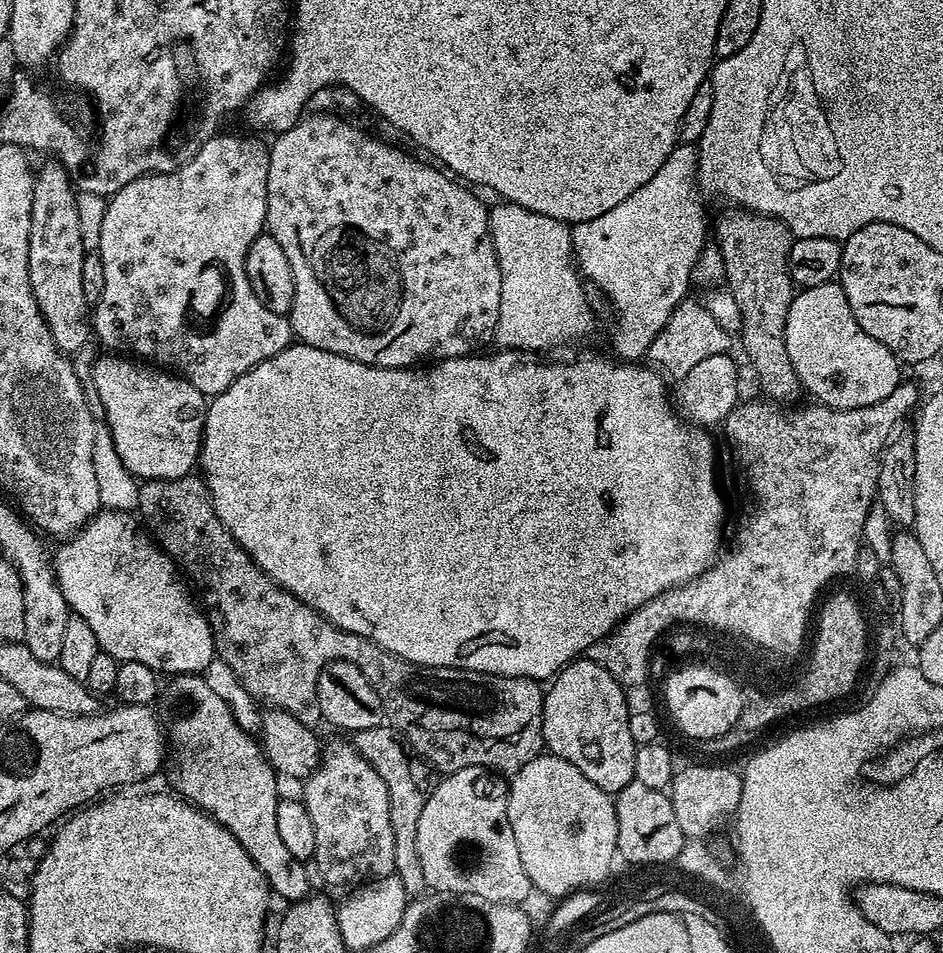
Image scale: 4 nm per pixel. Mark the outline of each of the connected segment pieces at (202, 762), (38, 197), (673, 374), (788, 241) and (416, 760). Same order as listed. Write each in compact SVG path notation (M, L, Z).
M176 674L172 680L163 685L162 704L168 707L168 724L166 720L166 772L172 783L171 791L179 794L189 804L196 805L201 812L207 812L213 820L217 820L250 854L250 858L262 870L269 889L276 892L284 902L295 902L309 895L308 872L305 861L294 858L290 850L282 843L278 834L278 802L282 795L278 792L276 778L278 773L264 755L263 747L257 737L252 736L236 721L232 708L204 681L200 674Z
M59 162L44 164L35 173L32 181L32 205L30 206L30 284L34 296L48 324L54 342L61 352L73 354L84 343L90 340L90 306L86 302L86 294L82 291L82 262L86 249L82 242L82 229L78 227L77 189L68 177L68 171Z
M692 298L684 299L669 316L669 320L664 325L662 331L654 338L649 350L647 352L647 359L654 363L665 374L667 379L671 378L674 382L679 382L694 368L698 366L698 363L702 362L705 358L710 358L713 354L720 354L731 351L731 344L734 344L733 335L726 329L720 326L719 322L714 319L714 316L710 314L708 309L701 301L694 301Z
M751 210L728 211L732 212L726 213L716 224L716 236L720 239L718 251L724 263L726 288L731 292L741 312L739 343L740 340L744 343L744 352L756 371L756 380L760 383L761 390L764 391L761 393L773 402L796 402L792 400L802 395L802 387L786 350L787 312L794 297L794 283L788 268L788 255L794 241L792 231L777 216L763 216L761 212Z
M384 722L370 729L358 730L350 742L358 754L378 770L378 778L386 782L390 794L390 826L394 830L394 875L402 882L409 897L415 898L428 888L426 874L422 874L422 858L418 858L418 818L422 818L422 809L434 787L433 769L427 760L410 751L395 728Z

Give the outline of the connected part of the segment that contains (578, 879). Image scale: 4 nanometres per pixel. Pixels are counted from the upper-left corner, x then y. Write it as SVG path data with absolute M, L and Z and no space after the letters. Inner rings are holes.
M541 754L526 762L514 773L508 786L508 817L522 866L537 893L563 898L577 889L603 885L601 877L607 871L612 845L618 842L616 802L606 790L594 786L578 766L570 766L566 758L551 754Z

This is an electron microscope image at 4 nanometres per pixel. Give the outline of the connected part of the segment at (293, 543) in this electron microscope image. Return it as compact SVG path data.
M293 342L293 343L291 343L291 344L289 344L289 346L288 346L288 348L287 348L287 349L286 349L286 350L282 350L282 351L281 351L281 352L279 352L279 353L278 353L278 354L274 354L274 358L266 358L266 362L262 362L262 363L261 363L261 364L259 364L259 365L258 365L258 366L254 366L254 367L253 367L253 368L251 368L251 369L250 369L250 371L249 371L249 372L247 372L247 373L246 373L246 374L242 374L242 378L238 378L238 379L237 379L237 380L235 380L235 381L234 381L234 382L230 382L230 386L226 386L226 390L222 390L222 394L218 394L218 395L217 395L217 396L214 396L214 397L211 397L211 399L209 399L209 400L208 400L208 401L207 401L207 405L208 405L208 413L207 413L207 414L206 414L206 415L205 415L205 416L204 416L204 437L203 437L203 438L202 438L202 442L201 442L201 443L200 443L200 458L199 458L199 461L198 461L198 468L199 468L199 471L200 471L200 472L201 472L201 473L202 473L202 479L203 479L203 482L204 482L204 484L205 484L205 486L207 486L207 488L208 488L208 497L209 497L209 498L210 498L210 499L211 499L211 500L212 500L212 505L213 505L213 506L214 506L214 510L215 510L215 511L216 511L216 513L217 513L217 514L218 514L218 518L219 518L219 519L220 519L220 521L221 521L221 522L222 522L222 523L224 523L224 525L225 525L225 526L226 526L226 530L227 530L227 531L228 531L228 532L229 532L229 533L230 533L230 534L231 534L231 536L233 536L233 537L234 537L234 539L235 539L235 540L237 540L237 542L239 542L239 543L240 543L240 545L241 545L241 546L242 546L242 547L243 547L243 548L244 548L244 549L245 549L245 550L246 550L246 554L247 554L247 555L248 555L248 556L249 556L249 558L250 558L250 559L252 559L252 561L253 561L253 562L254 562L254 563L255 563L255 564L256 564L256 565L257 565L257 566L259 566L259 567L260 567L260 569L262 569L262 571L264 571L264 572L265 572L265 573L266 573L266 574L267 574L267 575L268 575L268 576L269 576L269 577L270 577L270 579L272 579L272 581L274 581L274 583L276 583L276 585L277 585L277 586L279 586L279 588L285 588L285 589L286 589L286 591L288 591L288 592L289 592L289 593L290 593L290 594L294 594L294 595L295 595L295 596L296 596L296 597L298 597L298 599L300 599L300 601L302 601L302 603L304 603L304 604L309 604L309 606L311 606L311 607L312 607L312 609L314 609L314 611L316 611L316 612L320 612L320 613L322 613L322 615L323 615L323 616L324 616L324 617L325 617L325 618L326 618L326 619L327 619L327 620L328 620L328 621L329 621L329 622L330 622L330 623L332 623L332 624L333 624L333 625L334 625L334 626L338 626L338 627L339 627L339 628L341 628L341 629L342 629L342 630L346 630L346 631L347 631L347 632L349 632L349 633L350 633L350 634L358 634L358 635L359 635L359 636L361 636L361 637L362 637L362 638L366 638L366 639L367 639L367 640L369 640L369 641L370 641L370 642L374 642L374 643L375 643L375 644L377 644L377 645L378 645L378 646L382 646L382 647L383 647L383 648L384 648L384 649L385 649L385 650L387 650L387 652L389 652L389 653L390 653L390 654L394 654L394 655L395 655L395 656L397 656L397 657L398 657L398 658L402 658L402 659L403 659L403 660L405 660L405 661L406 661L406 662L414 662L414 663L415 663L415 664L419 664L419 665L420 665L420 667L422 667L422 668L464 668L464 669L465 669L465 670L466 670L466 671L468 671L468 672L485 672L485 674L494 674L494 675L495 675L495 676L525 676L525 677L526 677L526 678L530 678L530 679L531 679L531 680L538 680L538 681L541 681L541 682L548 682L548 681L551 681L551 679L552 679L552 677L553 677L553 676L555 676L555 675L556 675L556 673L557 673L557 672L559 672L559 671L560 671L560 669L562 669L562 668L564 668L564 667L565 667L565 666L566 666L566 665L567 665L567 664L570 664L570 663L572 663L572 661L573 661L573 660L575 660L575 659L577 659L577 658L580 658L580 657L583 657L583 656L584 656L584 655L585 655L585 653L587 653L587 650L588 650L588 648L589 648L589 647L590 647L590 646L594 646L594 645L595 645L595 644L596 644L596 643L598 643L598 641L600 641L600 640L603 640L603 639L604 639L604 637L605 637L605 636L611 636L611 635L612 635L612 633L613 633L613 631L614 631L614 629L615 629L615 628L616 628L616 627L617 627L617 625L619 625L619 624L616 624L616 623L618 623L618 622L619 622L619 620L624 620L624 619L626 619L626 618L627 618L627 616L628 616L628 615L630 615L630 614L631 614L631 612L632 612L632 611L634 611L634 610L635 610L635 608L640 608L640 607L642 607L642 606L643 606L643 604L644 604L644 607L645 607L645 606L648 606L648 605L651 605L651 603L652 603L652 601L653 601L653 600L655 600L655 599L656 599L656 597L657 597L657 596L659 596L659 595L661 595L661 594L664 594L664 593L667 593L667 592L668 592L668 591L669 591L669 590L675 590L675 589L677 589L677 588L679 588L679 587L680 587L680 585L681 585L681 584L688 584L688 583L689 583L689 582L691 582L691 581L692 581L692 580L696 580L696 579L698 579L698 577L700 577L700 575L702 575L702 573L703 573L703 572L704 572L704 571L705 571L705 570L707 570L707 569L708 569L708 568L711 568L711 567L712 567L712 565L713 565L713 564L715 564L715 563L716 563L716 561L717 561L717 559L718 559L718 557L719 557L719 556L720 556L720 555L721 555L721 552L722 552L722 544L721 544L721 548L720 548L720 535L722 535L722 534L723 534L723 532L724 532L724 496L723 496L723 494L722 494L722 493L720 493L720 488L719 488L719 486L718 486L718 485L716 485L716 444L715 444L715 442L714 442L714 441L712 441L712 436L711 436L711 434L710 434L710 433L708 433L708 432L711 432L711 431L708 431L708 430L705 430L705 429L704 429L704 428L703 428L703 427L700 427L700 426L693 426L693 425L692 425L692 424L691 424L691 423L689 423L689 421L688 421L688 420L687 420L687 419L684 419L684 418L682 418L682 416L681 416L681 413L680 413L680 412L679 412L679 411L677 411L677 409L676 409L676 408L675 408L675 407L674 407L674 400L673 400L673 397L672 397L672 396L671 396L671 395L670 395L670 392L669 392L669 389L668 389L668 392L667 392L667 390L666 390L666 389L664 389L664 384L666 384L666 380L665 380L665 377L664 377L664 376L663 376L663 375L661 375L661 373L660 373L660 372L659 372L659 371L657 371L657 369L656 369L656 368L655 368L655 367L652 367L652 366L649 366L649 365L648 365L648 364L647 364L647 363L644 363L644 362L621 362L621 361L620 361L620 360L619 360L619 359L616 359L616 358L613 358L613 357L612 357L612 356L611 356L611 355L608 355L608 356L609 356L609 357L608 357L608 356L580 356L580 357L578 357L578 358L577 358L577 360L568 360L568 361L566 361L566 362L565 362L565 364L539 364L539 362L538 362L538 361L536 361L536 360L539 360L539 359L537 359L537 357L536 357L536 356L535 356L535 355L532 355L532 354L529 354L529 353L526 353L526 352L521 352L521 351L519 351L519 350L495 350L495 351L496 351L496 352L492 352L492 353L490 353L490 354L489 354L489 356L480 356L480 355L484 355L484 354L473 354L473 355L471 355L471 356L455 356L455 357L454 357L454 358L450 358L450 359L449 359L449 360L437 360L437 361L435 361L435 363L433 363L433 364L432 364L432 365L431 365L431 366L413 366L413 367L410 367L410 368L371 368L371 366L370 366L370 365L368 365L368 364L363 364L363 363L362 363L362 362L358 362L358 361L357 361L357 360L351 360L351 358L349 358L349 357L348 357L348 356L339 356L339 355L338 355L338 354L330 354L330 353L329 353L329 352L327 352L327 351L326 351L326 350L318 350L318 349L317 349L317 348L315 348L315 347L314 347L314 346L310 346L310 345L309 345L309 344L301 344L301 343L299 343L299 342Z

